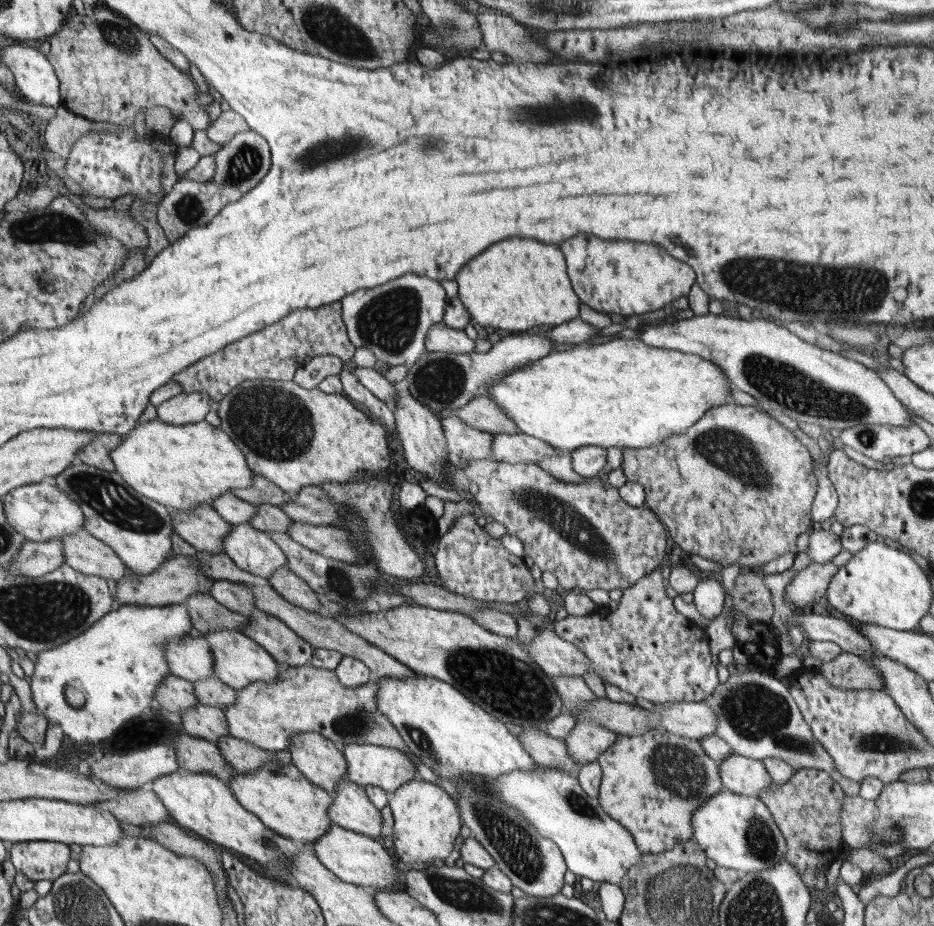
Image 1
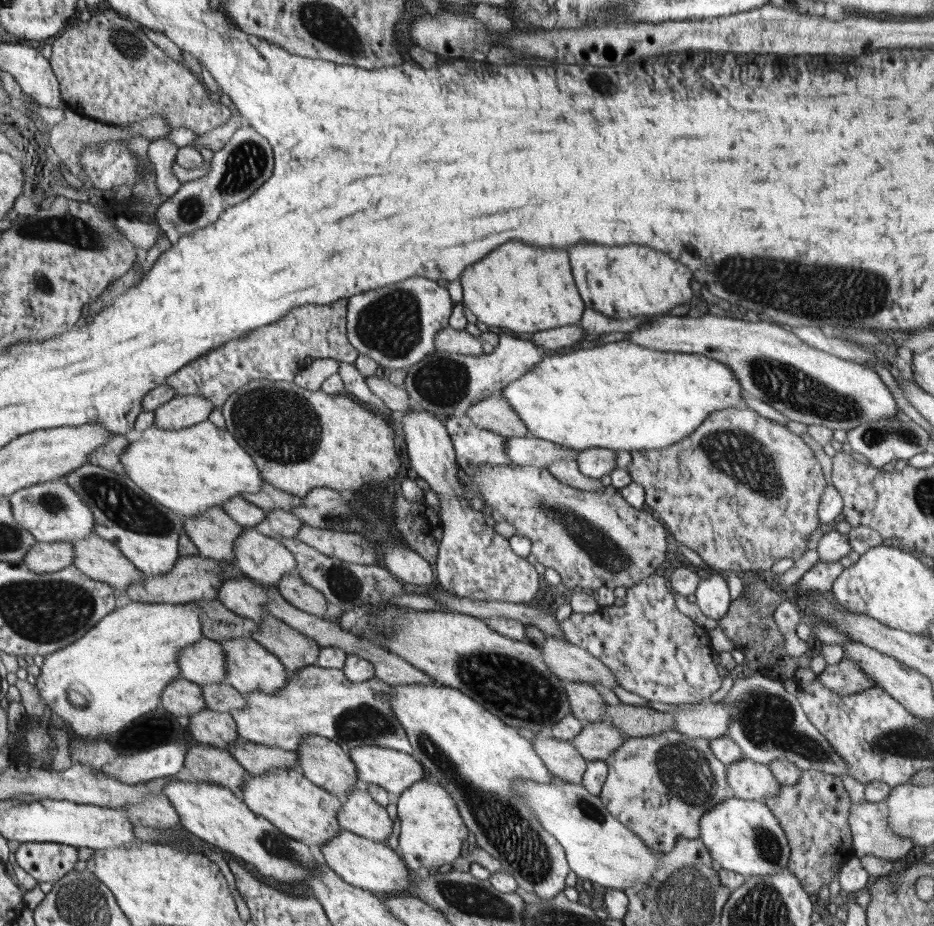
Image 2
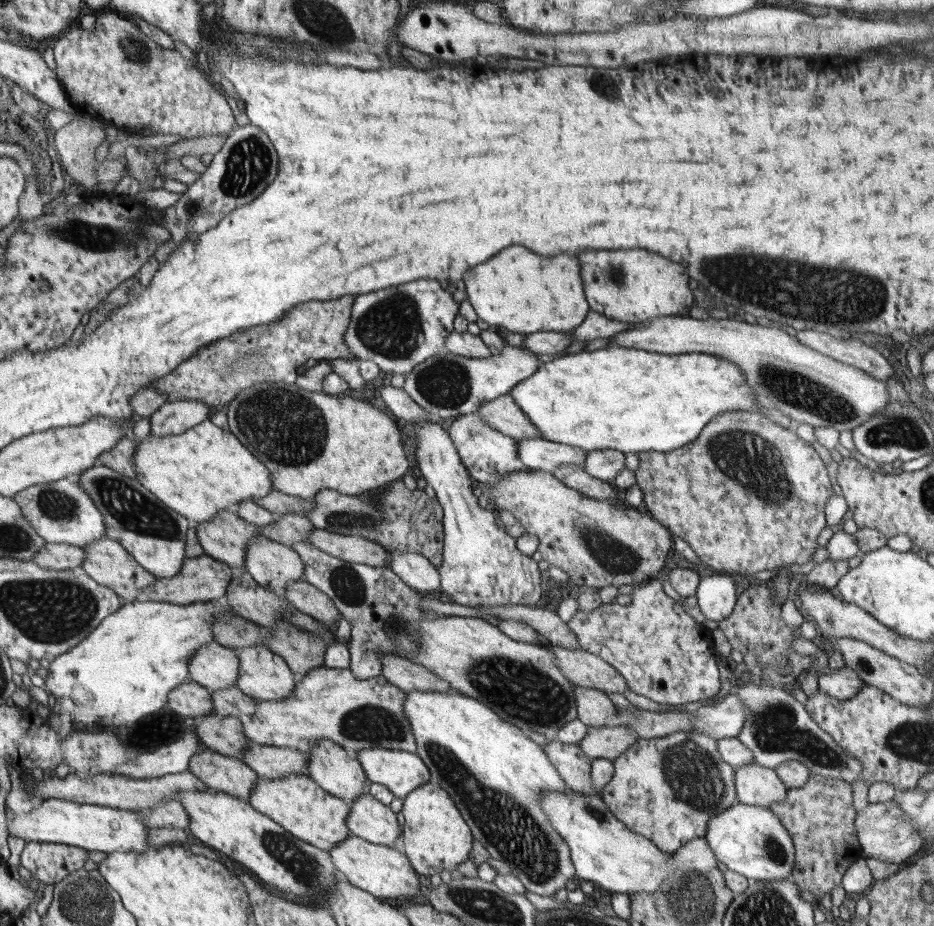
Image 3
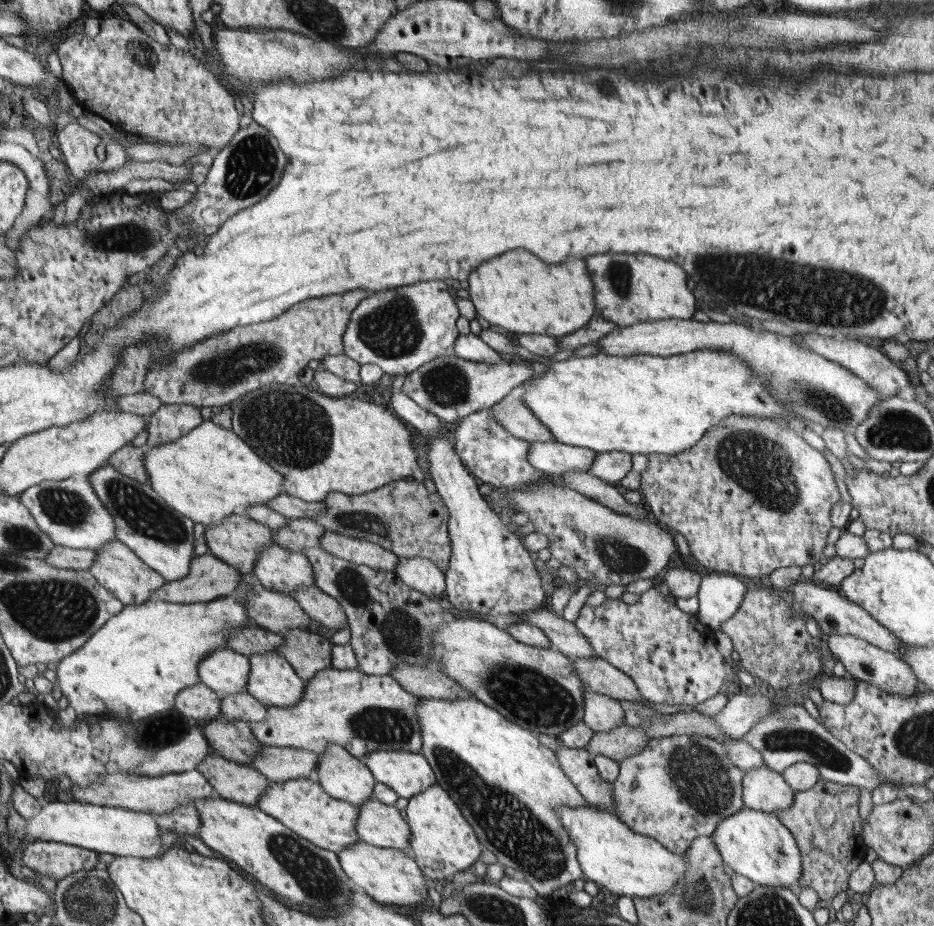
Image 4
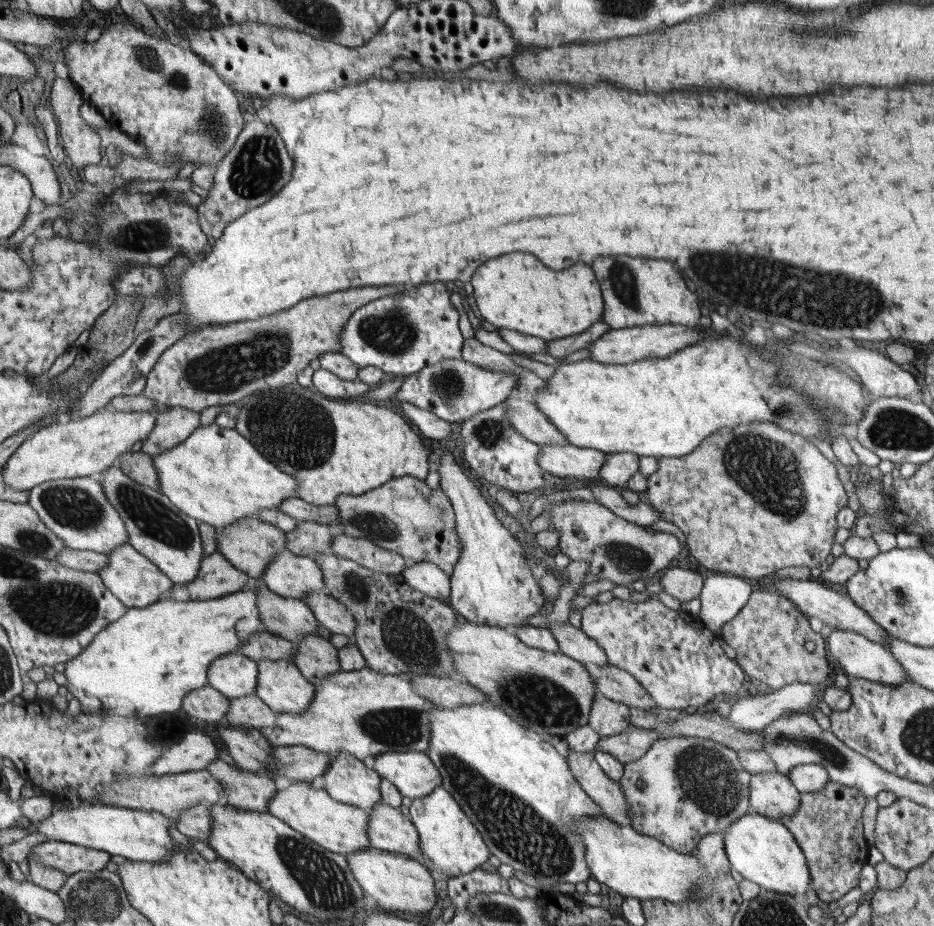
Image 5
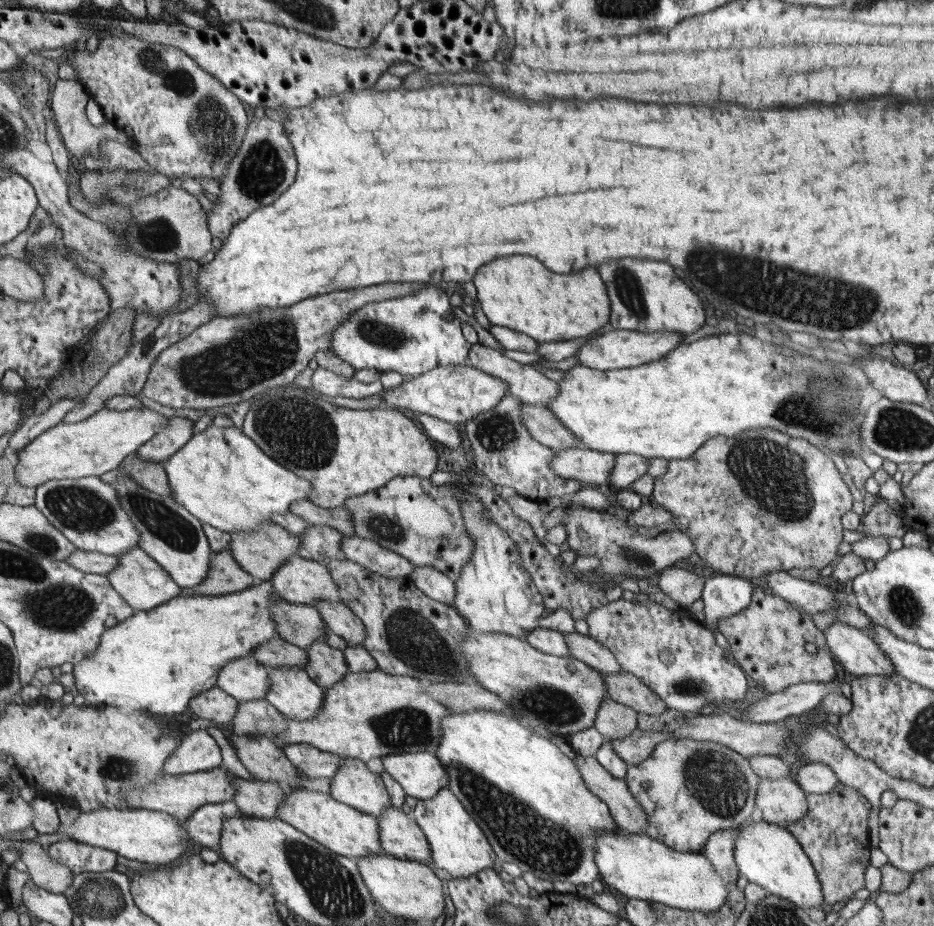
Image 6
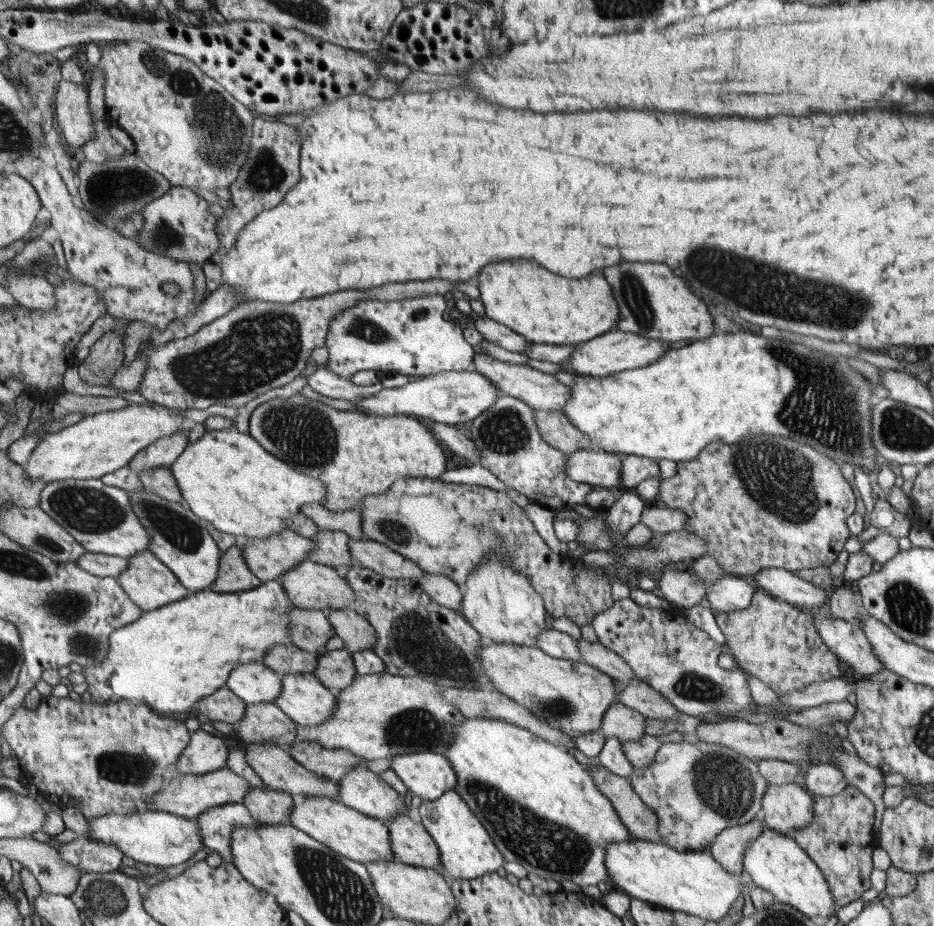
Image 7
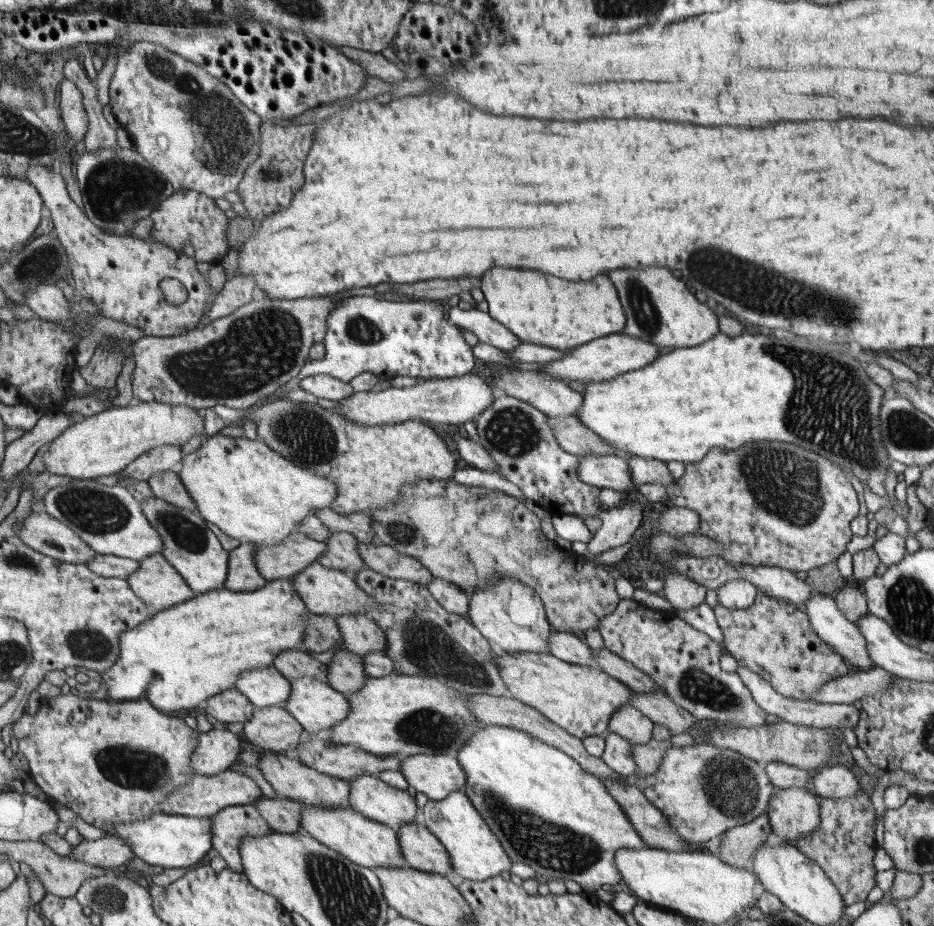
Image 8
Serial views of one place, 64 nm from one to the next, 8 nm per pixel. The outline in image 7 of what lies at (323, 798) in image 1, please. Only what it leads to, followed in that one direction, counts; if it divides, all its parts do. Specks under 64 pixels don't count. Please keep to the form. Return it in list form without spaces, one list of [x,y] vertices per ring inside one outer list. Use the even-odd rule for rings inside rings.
[[[297,796],[295,806],[291,810],[291,826],[305,832],[307,836],[315,838],[317,842],[325,844],[327,848],[331,848],[333,852],[359,862],[359,864],[367,864],[373,860],[397,860],[391,848],[391,830],[385,822],[377,820],[377,818],[369,818],[361,812],[357,812],[355,808],[345,806],[339,800],[331,800],[325,796]]]

